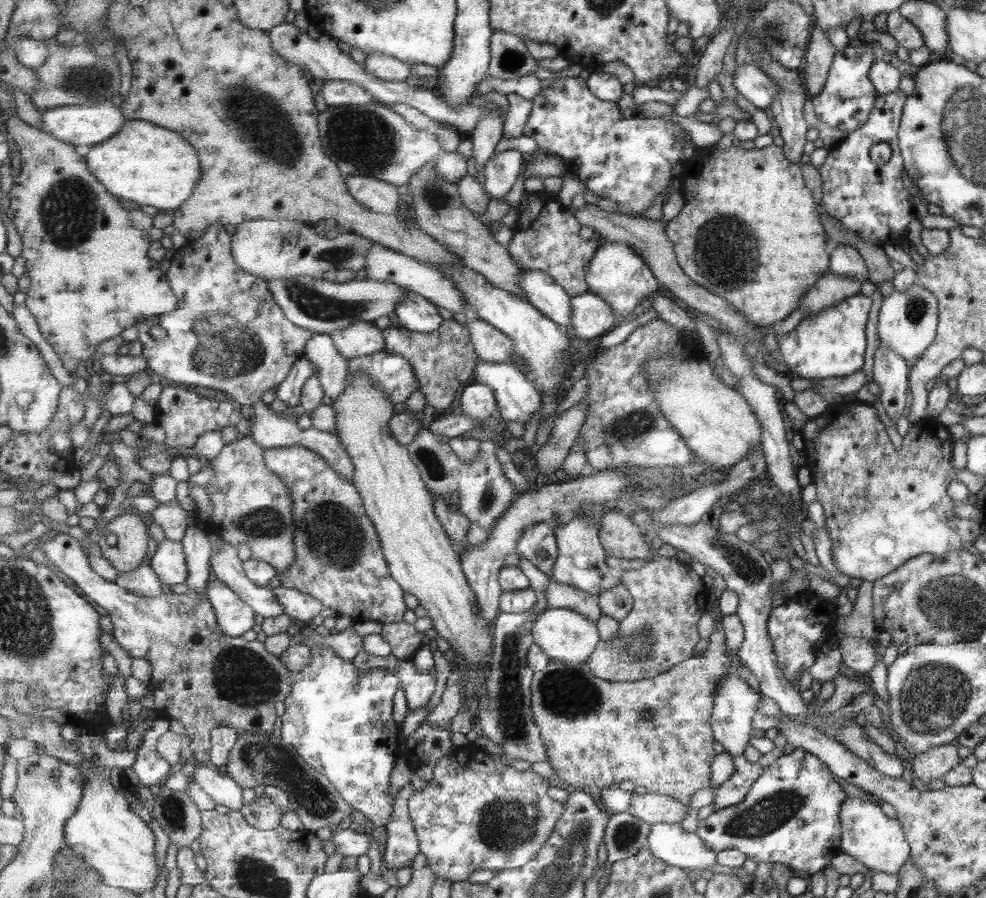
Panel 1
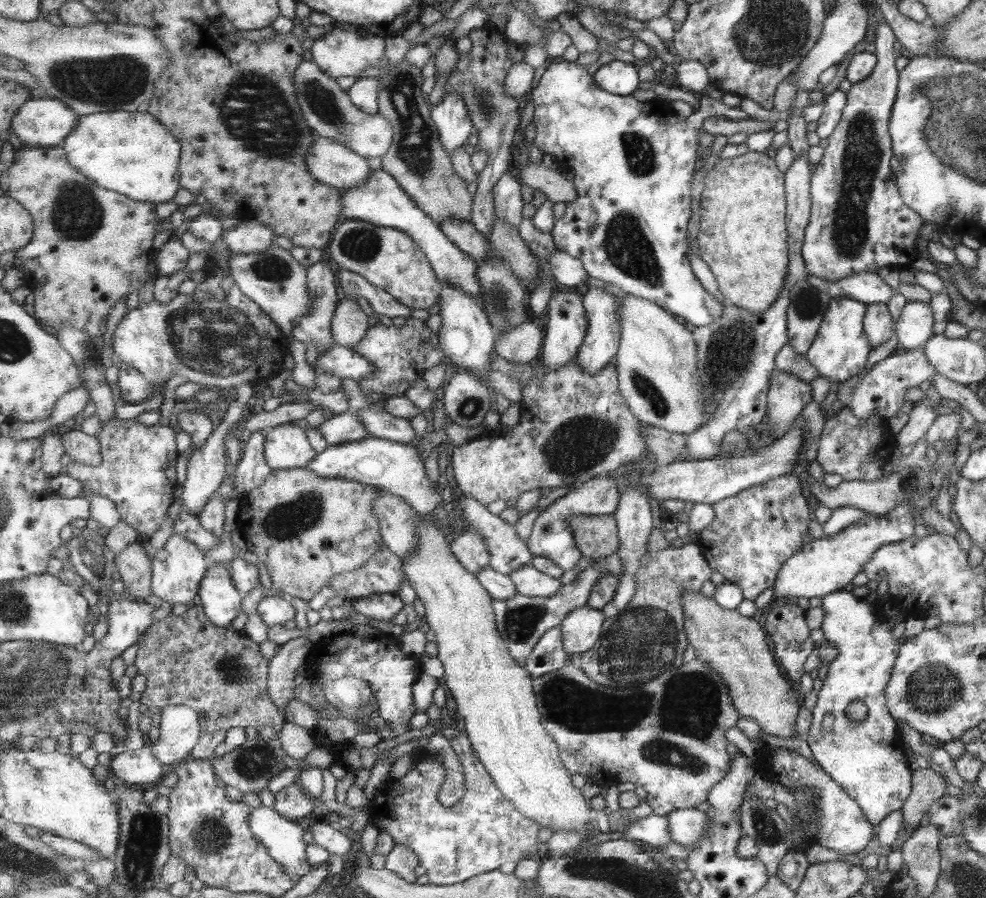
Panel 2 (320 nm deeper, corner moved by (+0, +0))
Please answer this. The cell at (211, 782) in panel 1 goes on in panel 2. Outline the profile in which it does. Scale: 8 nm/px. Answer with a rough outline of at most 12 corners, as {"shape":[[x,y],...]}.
{"shape":[[273,807],[251,808],[250,827],[287,874],[315,868],[306,828]]}

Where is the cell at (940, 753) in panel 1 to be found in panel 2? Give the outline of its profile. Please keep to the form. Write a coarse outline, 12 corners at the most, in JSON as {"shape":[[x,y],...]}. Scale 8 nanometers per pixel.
{"shape":[[916,768],[902,824],[919,827],[947,782],[932,769]]}

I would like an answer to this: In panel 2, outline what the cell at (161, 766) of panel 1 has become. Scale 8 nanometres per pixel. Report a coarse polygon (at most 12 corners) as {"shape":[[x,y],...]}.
{"shape":[[151,746],[120,752],[110,768],[128,786],[165,777]]}

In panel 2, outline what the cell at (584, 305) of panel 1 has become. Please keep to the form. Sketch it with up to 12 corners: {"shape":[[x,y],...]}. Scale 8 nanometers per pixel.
{"shape":[[584,297],[548,304],[541,362],[559,370],[578,356],[589,318]]}

